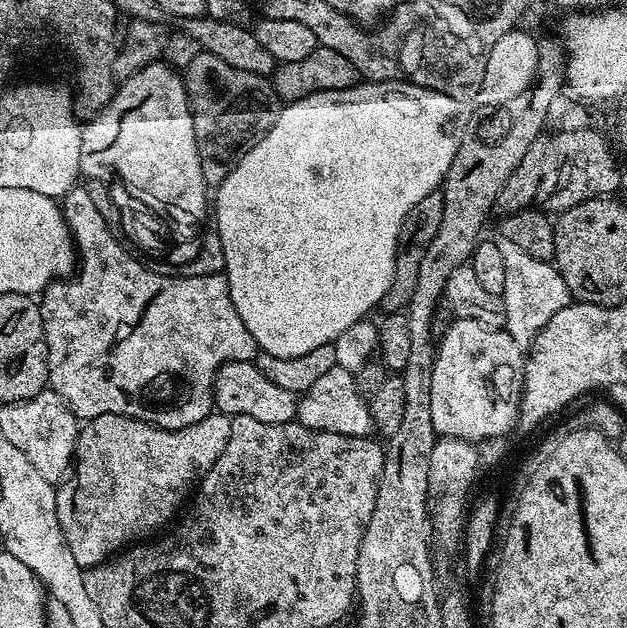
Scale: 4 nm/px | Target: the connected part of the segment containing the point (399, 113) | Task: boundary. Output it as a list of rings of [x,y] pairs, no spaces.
[[[407,80],[360,82],[345,90],[309,94],[280,107],[277,122],[273,122],[269,134],[265,134],[265,138],[261,138],[261,142],[245,154],[245,158],[232,166],[225,182],[221,182],[213,192],[213,230],[221,238],[221,250],[225,250],[223,272],[229,286],[229,298],[233,298],[237,314],[241,314],[241,322],[245,322],[245,330],[253,334],[259,352],[268,352],[277,358],[297,358],[301,354],[309,354],[309,350],[317,350],[317,346],[334,344],[337,337],[353,326],[353,322],[370,317],[371,311],[382,305],[393,282],[401,222],[405,222],[405,214],[409,214],[409,210],[413,210],[425,194],[436,192],[449,174],[449,166],[453,166],[457,146],[461,146],[465,131],[463,108],[457,98],[449,98],[449,94],[441,94]]]

